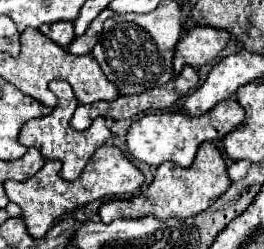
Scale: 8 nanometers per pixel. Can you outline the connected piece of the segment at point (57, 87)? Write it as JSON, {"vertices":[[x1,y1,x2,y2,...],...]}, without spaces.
{"vertices":[[51,81,49,89,57,95,57,105,53,109,51,115,47,117,39,117,39,119,31,119,19,133,19,143,25,147,37,147,41,151,41,155,45,159,59,159,63,163,61,169,61,177,65,181,73,181,81,175,81,171,85,169,87,161,93,157,93,153,97,148,105,144,111,137,111,130,106,126,105,117,97,117,91,126,84,131,77,131,69,125,79,101,71,89,71,85,67,81]]}

